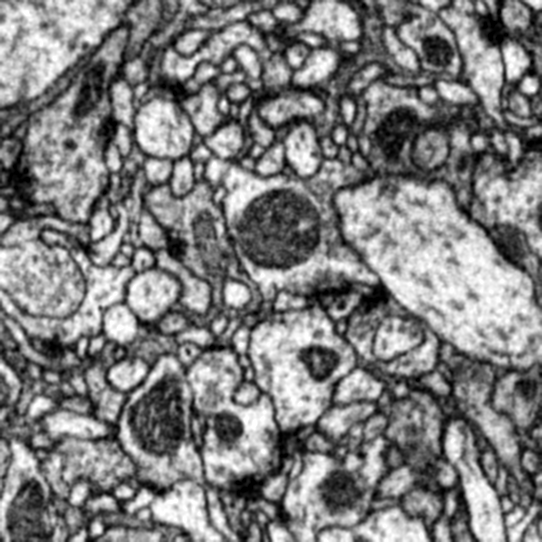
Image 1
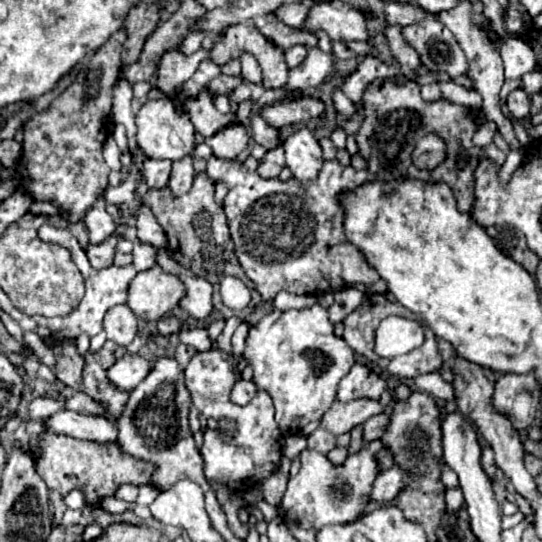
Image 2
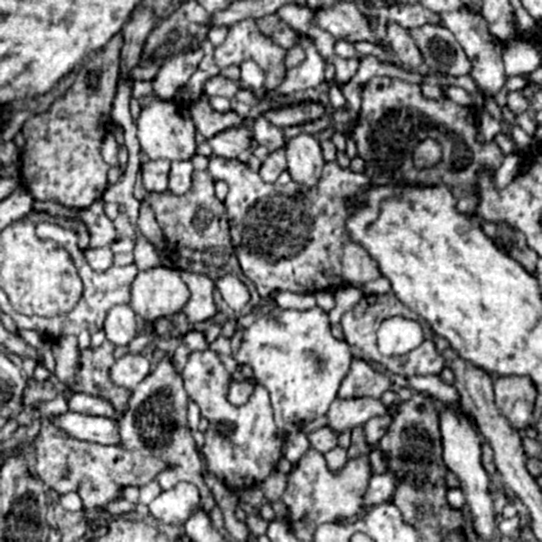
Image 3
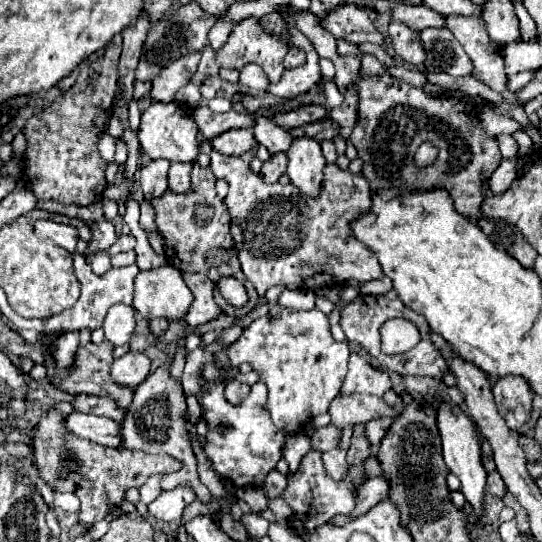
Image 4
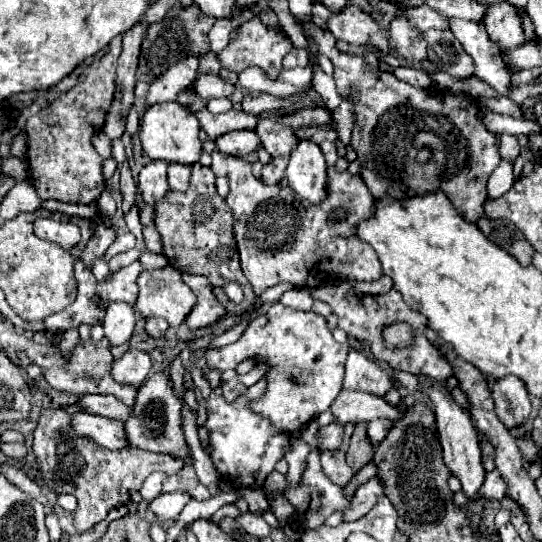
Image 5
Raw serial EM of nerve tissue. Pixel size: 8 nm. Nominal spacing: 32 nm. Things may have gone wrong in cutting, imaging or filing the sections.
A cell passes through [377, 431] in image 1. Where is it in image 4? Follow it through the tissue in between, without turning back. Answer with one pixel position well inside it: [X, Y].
[375, 429]

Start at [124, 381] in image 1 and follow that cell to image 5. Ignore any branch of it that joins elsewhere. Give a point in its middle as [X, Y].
[133, 369]

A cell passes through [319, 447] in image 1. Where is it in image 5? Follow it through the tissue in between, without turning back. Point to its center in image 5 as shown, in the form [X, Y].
[330, 438]

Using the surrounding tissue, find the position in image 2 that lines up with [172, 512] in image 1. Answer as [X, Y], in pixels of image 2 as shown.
[172, 512]

